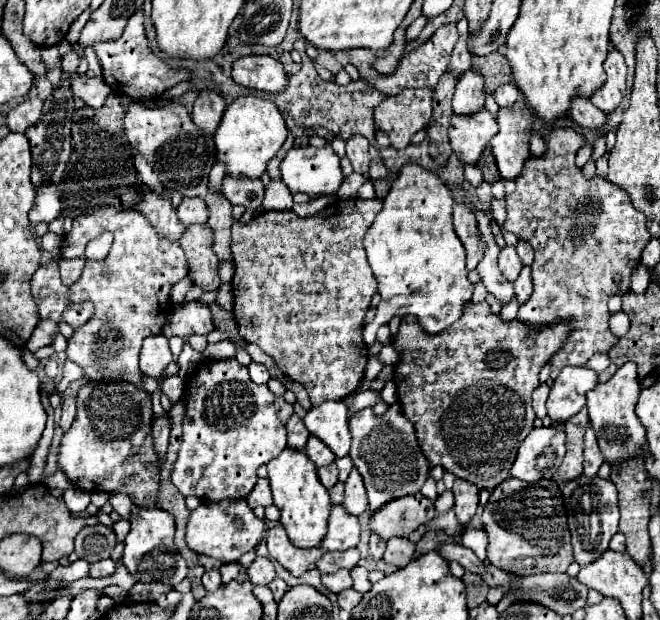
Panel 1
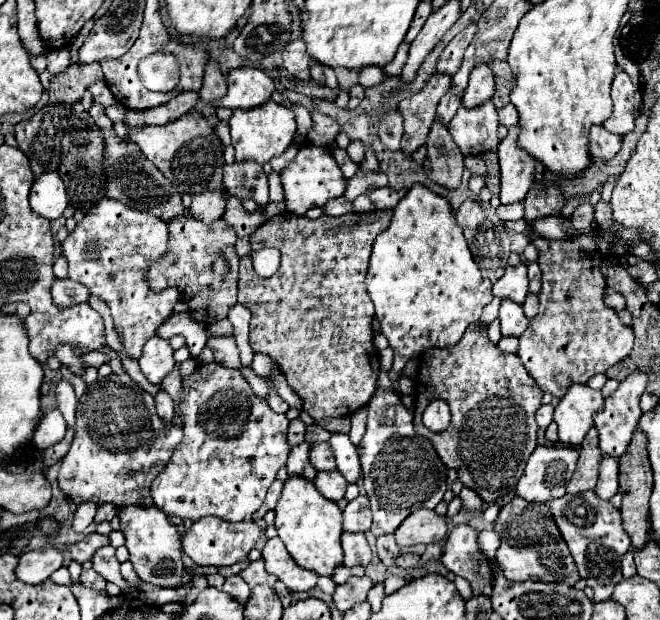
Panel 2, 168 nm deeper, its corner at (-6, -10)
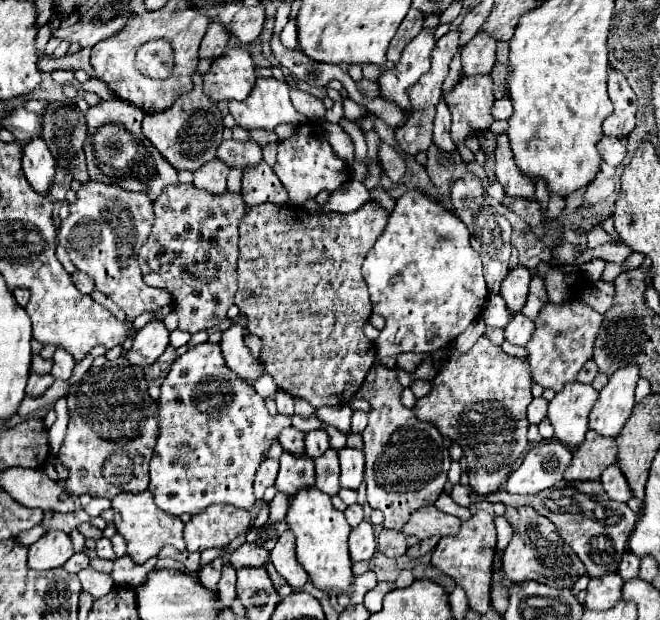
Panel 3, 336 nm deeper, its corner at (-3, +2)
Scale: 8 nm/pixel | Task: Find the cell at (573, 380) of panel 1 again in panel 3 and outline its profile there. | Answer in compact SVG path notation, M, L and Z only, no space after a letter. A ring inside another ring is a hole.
M565 384L549 402L547 418L555 428L555 438L565 442L569 448L579 446L589 430L589 412L597 398L599 392L591 384Z

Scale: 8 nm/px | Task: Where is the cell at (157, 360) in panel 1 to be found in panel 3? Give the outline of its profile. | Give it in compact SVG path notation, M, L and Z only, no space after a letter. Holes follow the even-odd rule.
M155 320L135 334L135 342L127 350L125 358L131 360L131 364L135 366L147 368L165 352L167 346L169 346L169 330L163 326L161 320Z

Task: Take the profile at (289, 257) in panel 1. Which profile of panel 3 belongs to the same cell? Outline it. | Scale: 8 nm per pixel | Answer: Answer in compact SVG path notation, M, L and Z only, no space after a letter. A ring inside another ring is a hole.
M373 200L349 214L307 212L291 204L261 204L245 212L239 222L239 290L235 304L249 332L263 340L261 362L275 378L279 390L299 396L315 408L349 404L361 390L367 372L377 360L375 344L363 332L371 316L371 302L361 276L361 264L385 230L387 220L389 212Z

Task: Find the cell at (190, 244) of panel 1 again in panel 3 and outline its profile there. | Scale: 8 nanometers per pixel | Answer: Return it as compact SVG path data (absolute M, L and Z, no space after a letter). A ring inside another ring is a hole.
M173 184L167 186L163 194L153 202L155 222L147 242L139 250L139 268L143 272L143 280L149 286L165 288L167 292L171 292L175 314L179 316L179 328L189 334L217 326L227 316L229 306L233 304L233 296L237 292L237 226L245 212L245 204L235 196L241 194L225 192L221 196L215 196L211 192L195 188L193 184ZM177 196L191 196L189 204L177 208Z

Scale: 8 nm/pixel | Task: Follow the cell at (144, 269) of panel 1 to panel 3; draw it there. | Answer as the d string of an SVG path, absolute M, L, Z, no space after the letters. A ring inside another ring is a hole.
M89 180L81 184L77 202L69 210L71 214L61 222L57 234L59 244L67 250L75 268L89 274L95 280L95 288L125 310L127 320L171 304L171 294L163 288L147 286L137 266L137 252L153 226L153 202L143 192L127 192L119 186Z

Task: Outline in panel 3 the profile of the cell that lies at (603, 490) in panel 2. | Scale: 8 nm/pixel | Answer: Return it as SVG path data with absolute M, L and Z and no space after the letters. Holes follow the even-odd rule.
M611 464L611 468L605 468L605 472L601 476L601 484L611 500L627 502L631 498L631 490L627 486L627 480L617 464Z

